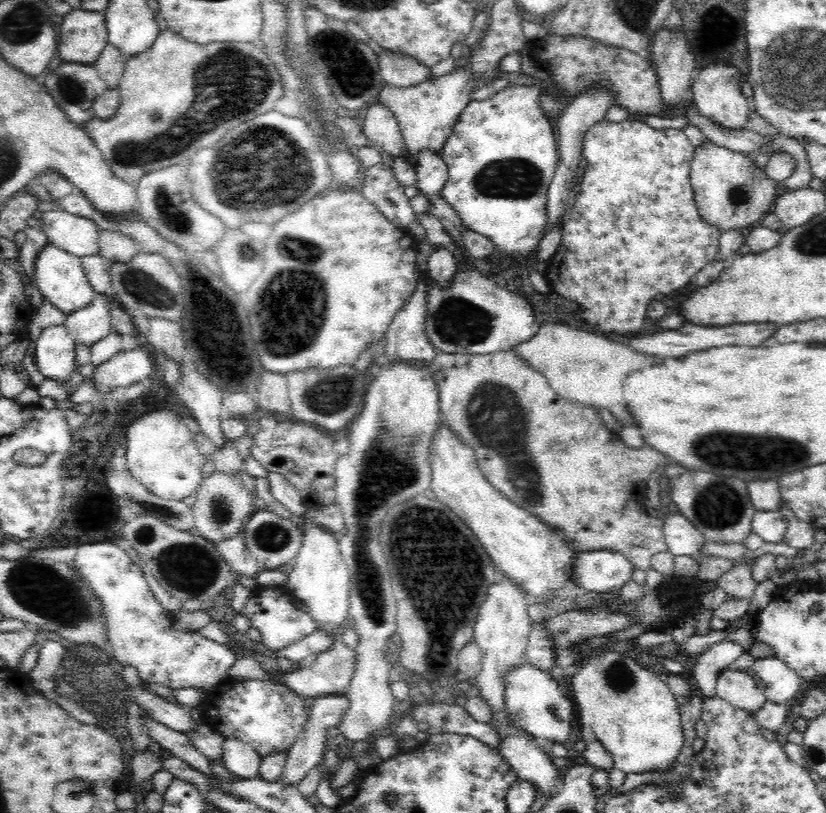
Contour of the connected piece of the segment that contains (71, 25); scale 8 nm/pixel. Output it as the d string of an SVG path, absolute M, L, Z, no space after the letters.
M72 9L58 31L57 51L62 61L93 64L106 48L105 12Z

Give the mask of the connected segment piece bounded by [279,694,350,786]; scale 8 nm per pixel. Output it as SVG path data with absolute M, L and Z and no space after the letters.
M324 695L318 697L308 707L308 722L302 730L302 734L298 736L296 744L290 748L287 754L285 767L281 777L279 778L280 784L283 786L297 786L304 780L304 776L314 768L314 766L322 766L323 757L326 750L326 730L330 727L338 727L341 718L344 716L346 710L350 706L350 697L348 695Z

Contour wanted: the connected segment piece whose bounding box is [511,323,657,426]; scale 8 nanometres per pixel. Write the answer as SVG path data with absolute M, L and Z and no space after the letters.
M543 323L532 338L514 345L511 348L522 361L526 361L528 365L544 374L551 388L563 398L566 398L574 403L592 407L596 411L603 409L610 411L622 424L628 426L636 426L636 421L632 415L628 413L628 407L624 403L624 382L628 375L644 370L648 364L654 366L657 356L646 356L636 352L633 348L626 346L624 343L614 340L605 335L596 335L584 330L572 328L565 324Z

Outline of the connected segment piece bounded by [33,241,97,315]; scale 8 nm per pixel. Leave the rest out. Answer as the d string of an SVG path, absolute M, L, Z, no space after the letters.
M53 244L44 247L37 256L35 262L34 283L41 294L64 314L72 314L78 308L84 308L92 302L97 292L88 283L84 269L82 268L81 257L74 256L69 252L56 248Z

